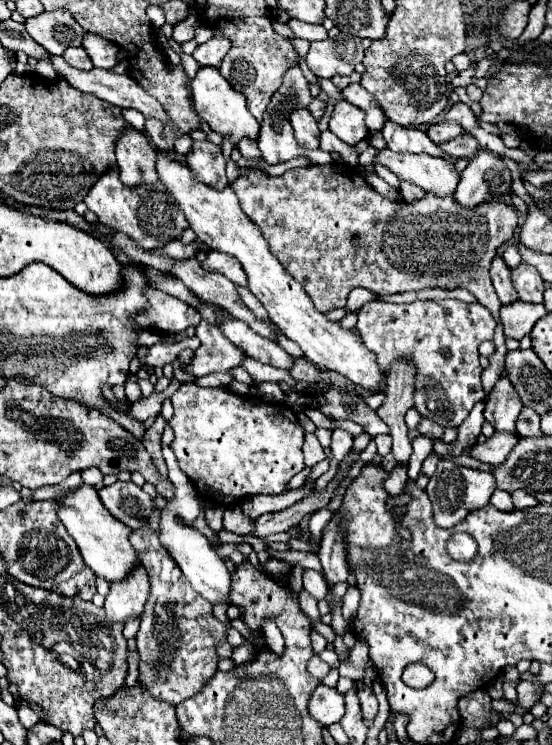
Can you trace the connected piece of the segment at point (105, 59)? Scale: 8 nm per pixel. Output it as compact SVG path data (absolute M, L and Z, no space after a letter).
M88 32L84 36L84 50L88 52L88 56L96 68L112 70L118 64L118 46L110 40L104 40L102 36Z

